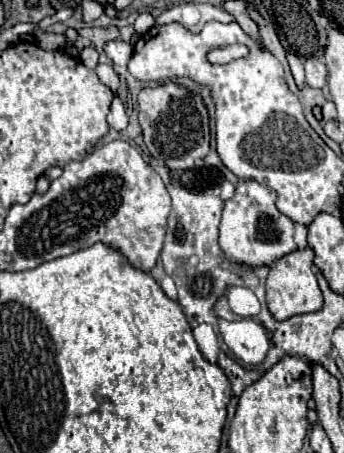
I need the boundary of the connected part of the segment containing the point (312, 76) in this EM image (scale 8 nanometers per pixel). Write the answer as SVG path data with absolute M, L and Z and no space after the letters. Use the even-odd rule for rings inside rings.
M309 57L305 61L305 77L307 77L307 85L311 87L323 87L327 81L327 67L321 59L317 57Z

